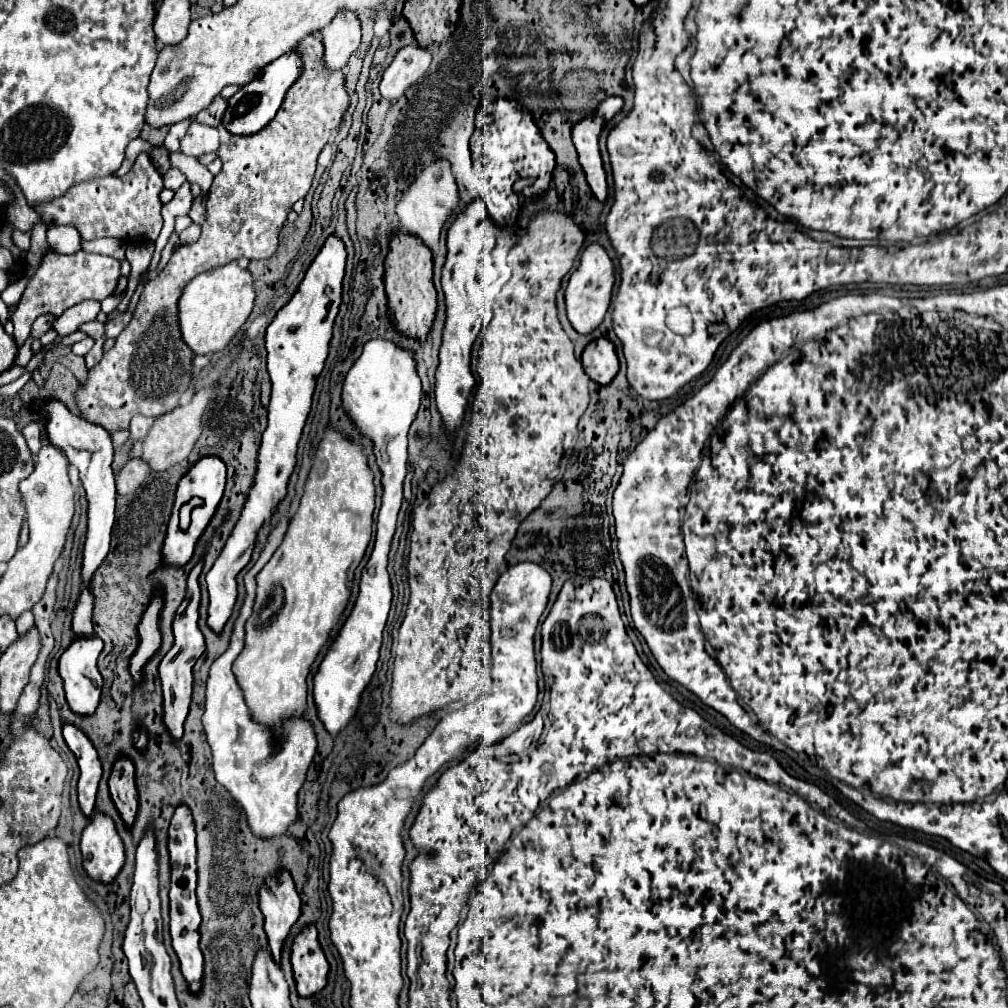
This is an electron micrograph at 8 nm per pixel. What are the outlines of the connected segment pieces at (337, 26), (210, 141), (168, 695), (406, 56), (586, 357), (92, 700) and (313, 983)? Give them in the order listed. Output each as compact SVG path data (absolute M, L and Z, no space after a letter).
M340 11L336 19L322 31L324 35L324 63L330 71L342 71L350 55L360 45L360 21L352 11Z
M192 121L186 137L180 141L180 151L190 157L200 157L204 153L214 153L218 151L220 141L218 141L218 129L202 125Z
M196 569L194 573L188 575L188 591L186 599L178 607L176 619L174 619L174 647L164 655L160 661L160 679L162 679L162 691L164 691L164 723L168 731L172 731L174 739L182 737L182 725L190 709L190 697L192 697L192 667L196 659L204 653L206 641L202 631L198 629L198 605L200 605L200 587L198 587L198 575L200 571Z
M408 45L400 49L390 63L390 67L384 71L382 83L380 83L380 93L388 101L396 101L406 95L406 91L418 83L430 65L430 51L422 47Z
M598 337L590 341L582 353L582 365L586 367L586 375L600 385L606 385L618 373L618 357L616 347L610 339Z
M76 637L58 659L58 673L64 681L66 701L72 707L72 711L80 715L92 715L92 711L96 711L98 701L100 701L102 675L98 673L98 667L96 667L100 651L102 651L102 641L98 637Z
M306 927L292 945L292 971L300 997L312 997L326 985L330 965L318 943L316 927Z

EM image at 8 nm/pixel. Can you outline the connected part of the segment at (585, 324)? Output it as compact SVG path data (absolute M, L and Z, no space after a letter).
M592 243L584 249L580 257L580 267L572 273L570 283L566 287L566 309L568 309L568 319L572 327L586 335L592 333L604 319L604 315L610 309L612 301L612 289L616 285L616 267L614 261L610 259L608 251L600 243Z

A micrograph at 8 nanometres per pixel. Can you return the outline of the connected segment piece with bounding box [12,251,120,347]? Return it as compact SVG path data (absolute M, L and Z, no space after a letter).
M50 251L36 275L30 279L16 313L12 315L14 321L14 339L18 347L28 339L32 323L38 315L52 313L52 315L62 315L68 307L78 305L86 299L96 299L102 301L108 295L114 293L120 277L120 261L108 257L108 255L96 255L96 253L86 253L86 251L76 251L72 255L60 255L56 251Z

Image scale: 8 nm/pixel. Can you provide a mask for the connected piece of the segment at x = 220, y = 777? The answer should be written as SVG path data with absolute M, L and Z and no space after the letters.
M282 519L280 525L270 533L268 543L254 563L254 567L246 573L246 599L240 607L240 615L234 623L234 631L230 637L230 647L212 663L210 677L206 681L206 711L202 715L202 725L206 731L208 745L214 755L212 769L216 773L216 781L228 789L228 793L242 805L246 813L246 821L250 831L260 839L282 837L288 833L290 825L294 825L300 817L298 813L298 791L306 781L306 771L316 755L316 737L310 721L294 719L284 725L284 741L274 741L274 733L256 725L248 713L248 707L242 697L242 689L238 687L232 663L242 651L242 635L244 623L252 613L254 597L256 597L256 575L270 561L276 547L280 545L284 531L288 529L288 521Z

